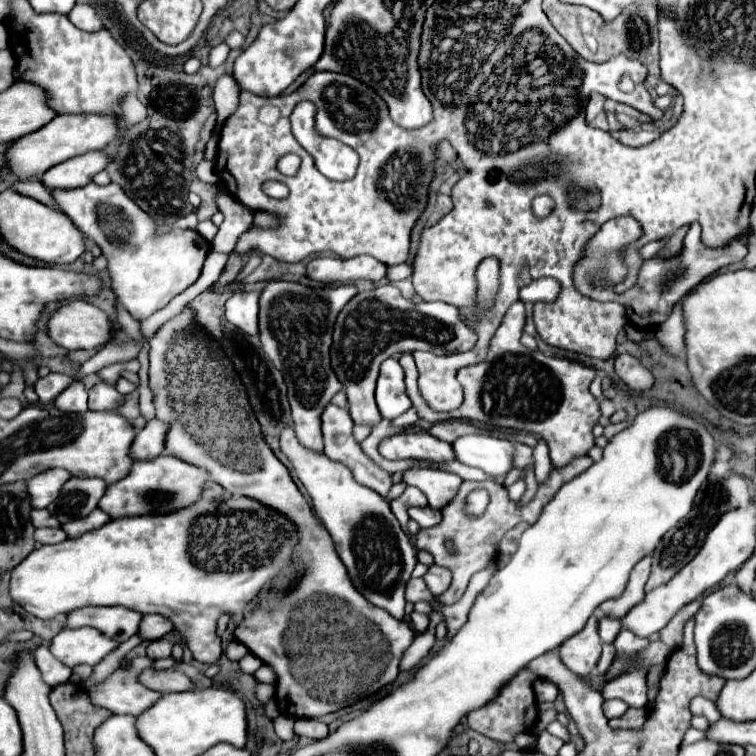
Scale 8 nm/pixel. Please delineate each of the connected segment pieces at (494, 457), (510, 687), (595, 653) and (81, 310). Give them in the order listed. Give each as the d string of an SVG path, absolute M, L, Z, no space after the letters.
M492 434L458 436L452 444L458 462L484 470L488 476L504 476L512 470L512 442Z
M520 670L506 686L500 688L498 696L490 700L490 704L484 704L482 708L476 708L474 712L467 715L467 723L472 730L480 732L482 736L496 740L496 742L512 742L518 732L526 732L538 716L534 692L532 692L532 682L536 676L530 670Z
M592 614L582 632L570 636L560 644L560 660L580 676L590 676L596 670L596 662L602 652L602 640L598 636L598 614Z
M82 298L64 300L46 322L48 336L66 350L90 350L110 340L106 314Z

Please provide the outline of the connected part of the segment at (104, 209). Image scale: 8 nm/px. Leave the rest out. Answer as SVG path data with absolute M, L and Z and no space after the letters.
M90 182L86 188L64 192L52 190L52 194L64 214L70 216L86 238L100 246L108 260L112 290L134 320L146 320L198 280L204 258L210 250L208 242L196 230L174 228L166 234L158 234L154 218L130 200L118 184L110 182L108 186L98 186Z

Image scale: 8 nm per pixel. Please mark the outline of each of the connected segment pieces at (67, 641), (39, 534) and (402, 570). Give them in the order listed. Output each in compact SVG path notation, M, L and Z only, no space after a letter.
M76 628L60 630L52 642L50 652L64 666L76 668L80 664L98 664L108 652L112 652L118 642L102 636L96 628Z
M38 528L34 532L34 540L40 542L40 544L58 544L58 542L66 540L66 534L60 528L58 530L54 530L54 528Z
M284 428L280 436L280 448L294 464L298 480L306 486L312 498L316 516L326 526L334 540L336 552L344 562L354 588L374 606L382 606L394 618L404 618L404 586L416 566L416 550L408 536L402 532L398 520L390 510L390 502L378 496L372 488L358 484L352 472L326 458L322 452L310 452L304 448L292 428Z

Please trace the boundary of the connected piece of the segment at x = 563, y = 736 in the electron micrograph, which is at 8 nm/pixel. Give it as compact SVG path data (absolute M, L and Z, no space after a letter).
M554 720L552 724L548 724L548 728L546 728L550 734L554 734L554 736L558 736L560 740L564 740L564 742L568 742L570 740L570 732L568 732L568 728L564 726L564 724L560 724L558 720Z

